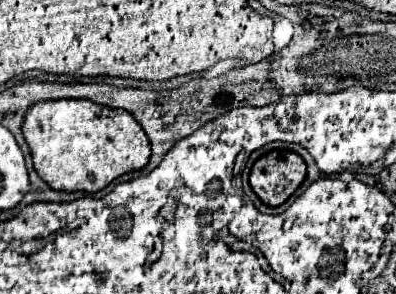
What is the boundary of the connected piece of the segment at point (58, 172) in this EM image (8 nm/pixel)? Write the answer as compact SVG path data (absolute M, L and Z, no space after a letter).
M45 100L31 104L21 130L39 178L53 190L97 192L117 176L143 168L151 156L143 128L129 112L103 108L101 104L91 104L91 100Z

